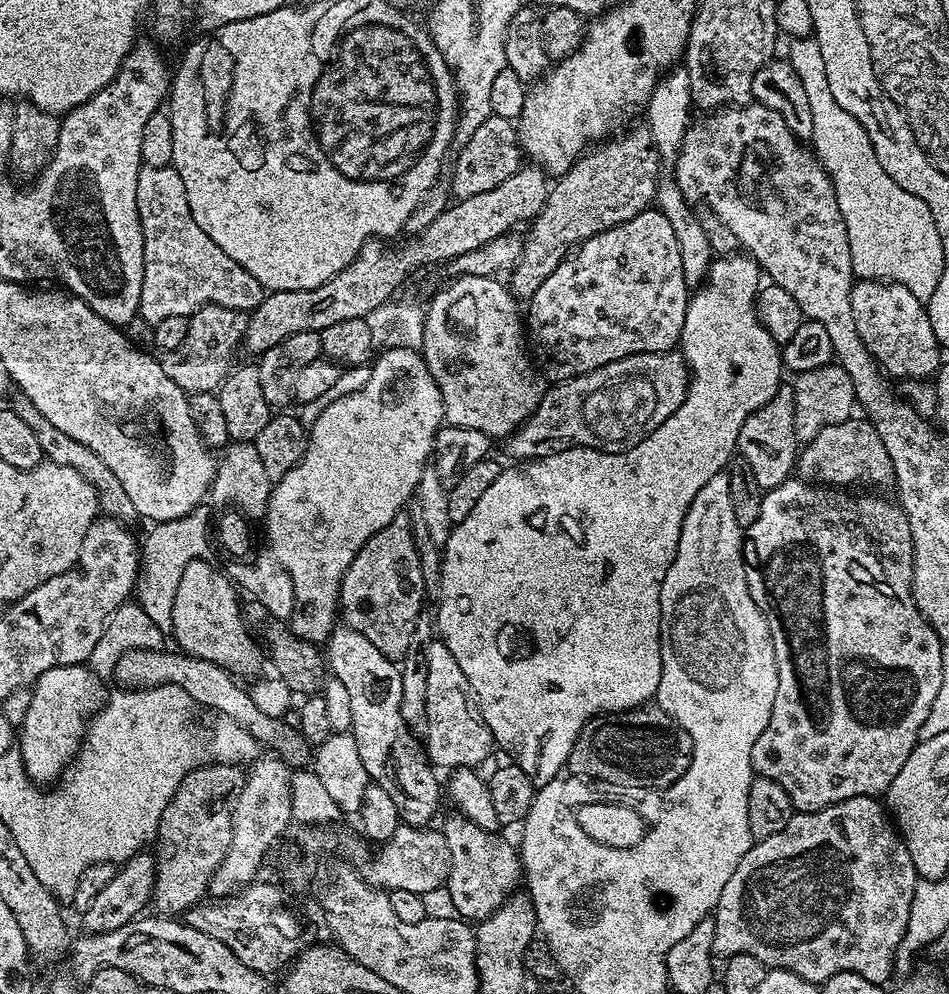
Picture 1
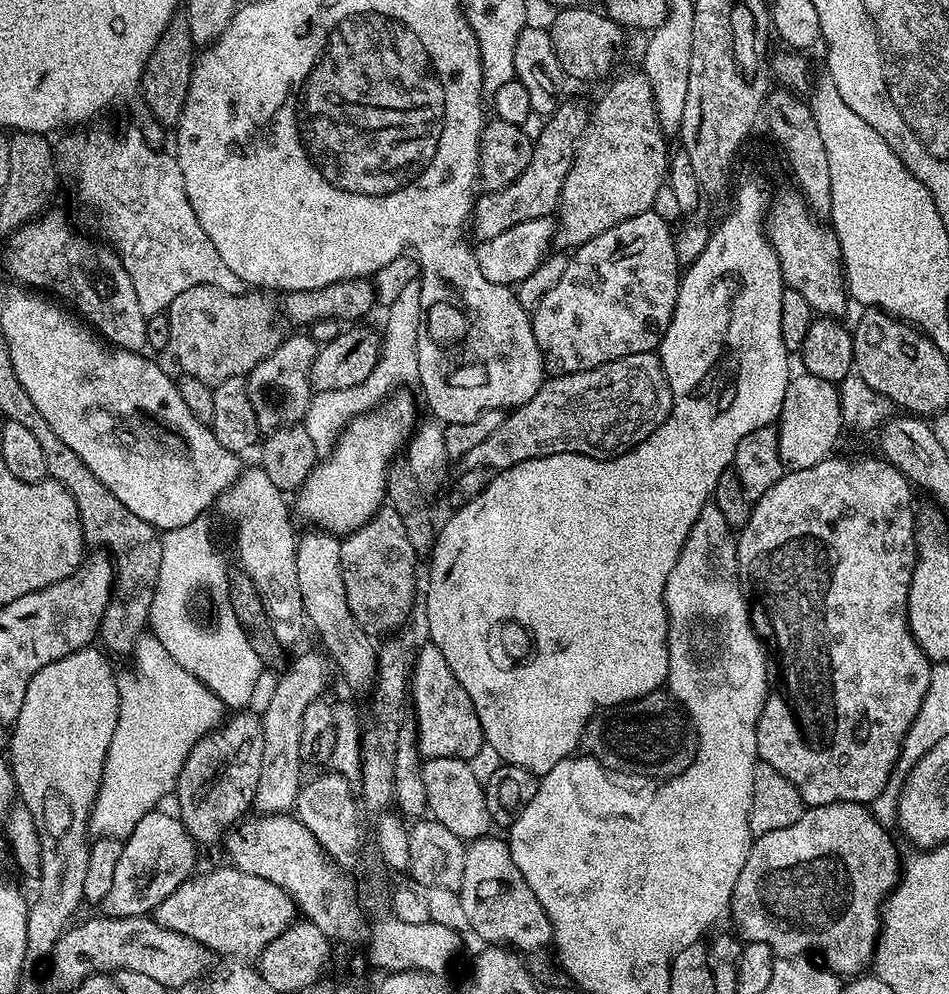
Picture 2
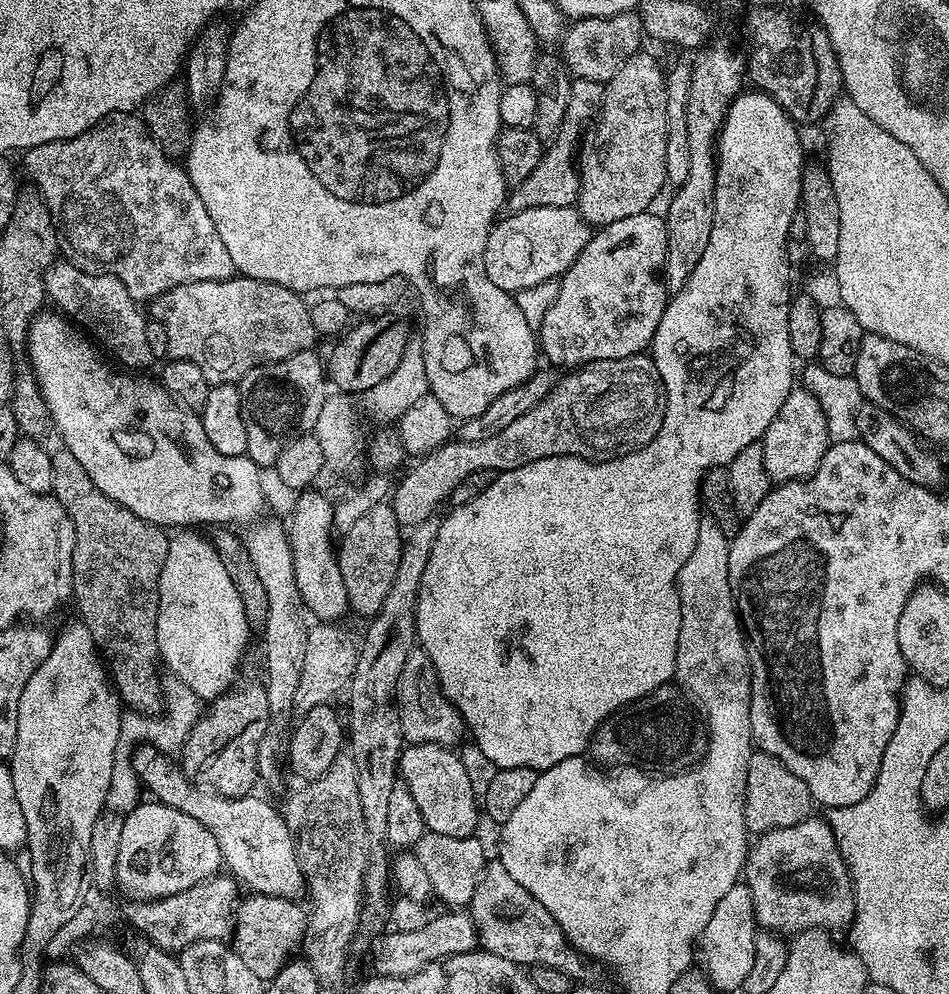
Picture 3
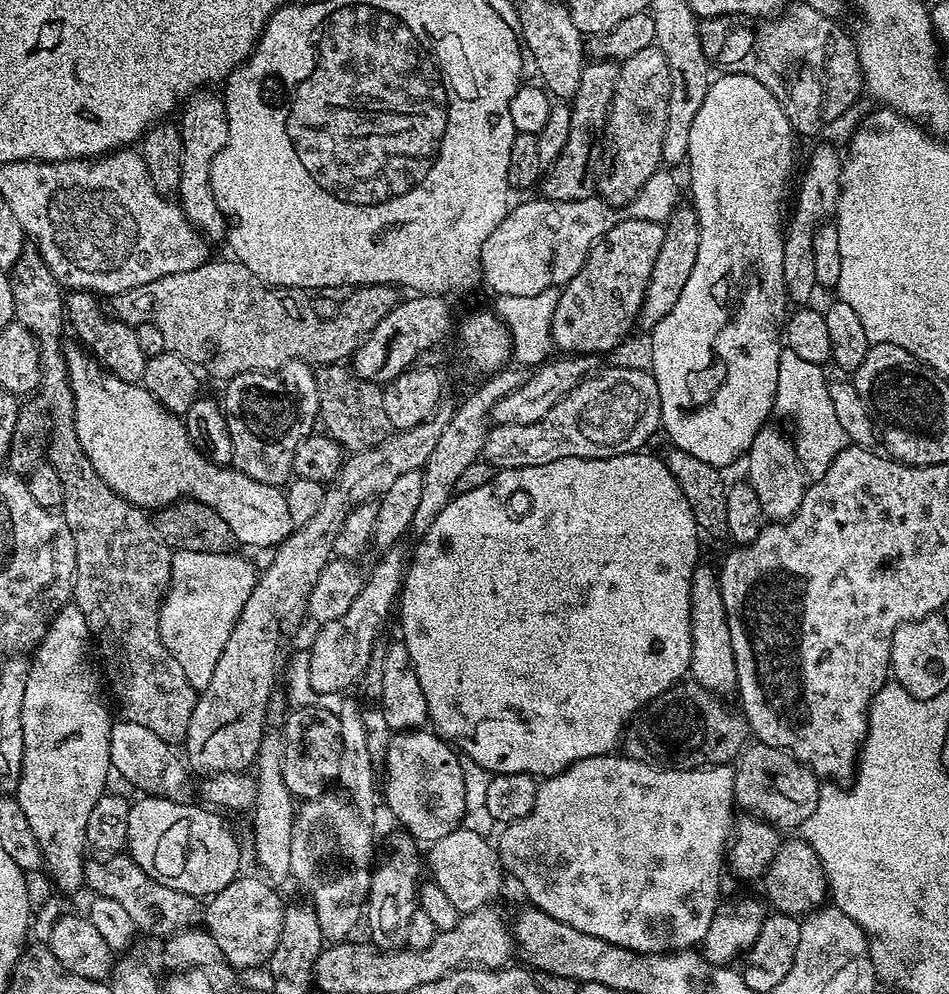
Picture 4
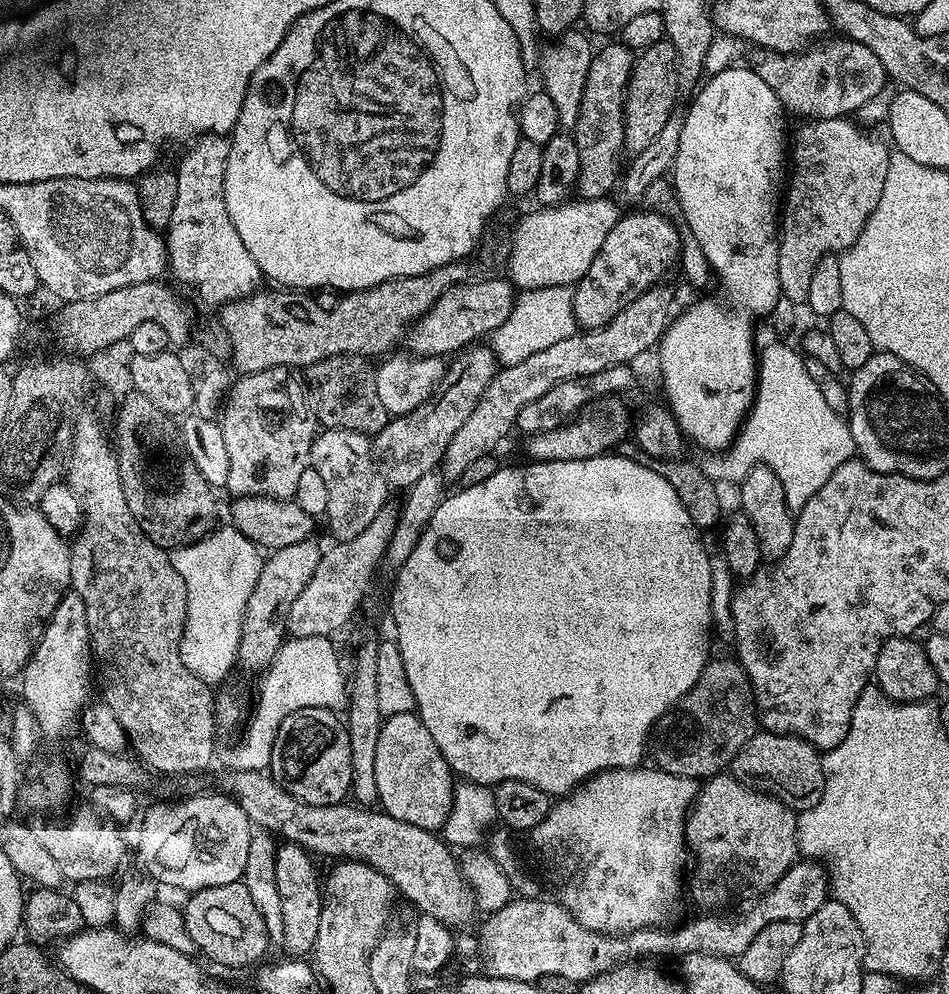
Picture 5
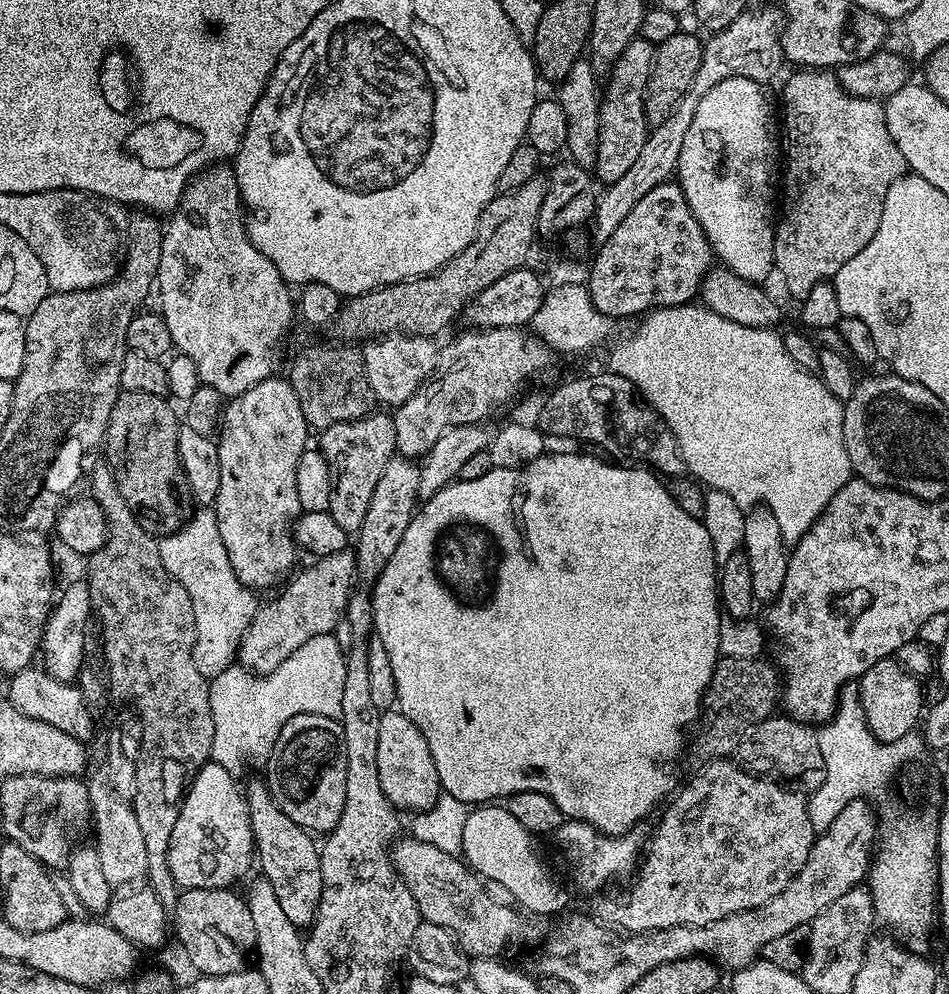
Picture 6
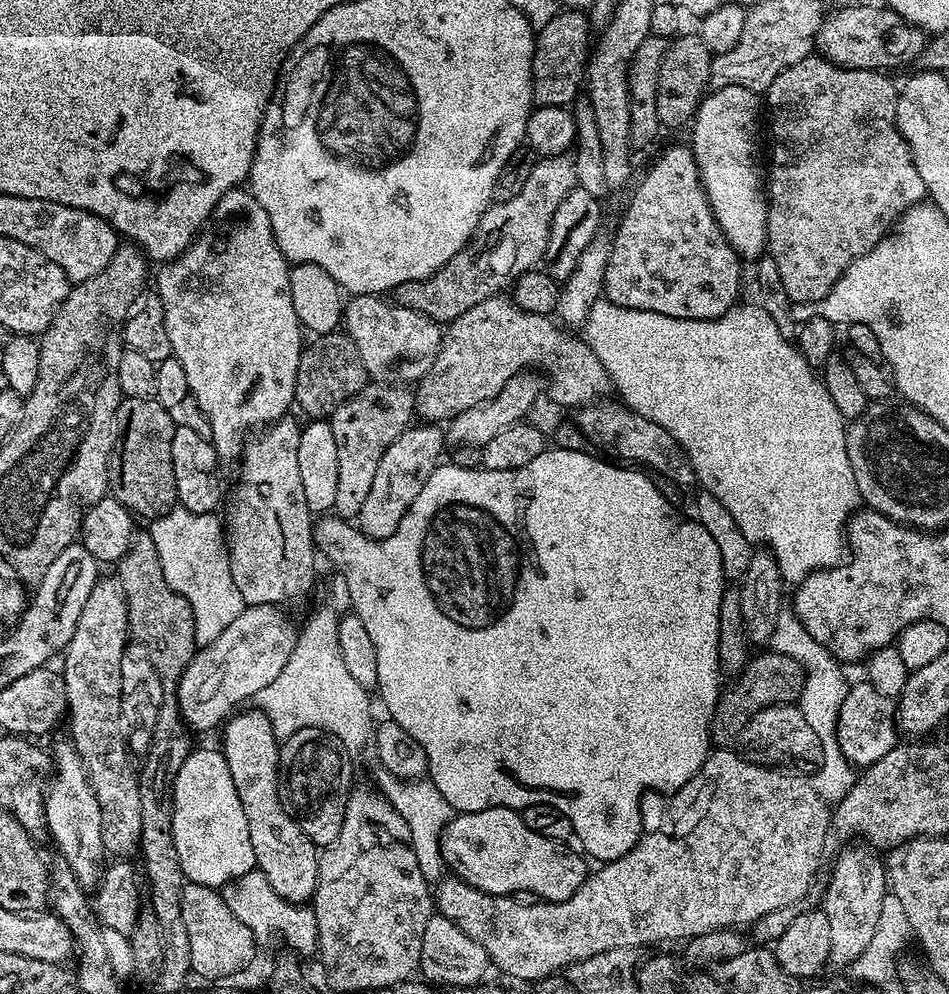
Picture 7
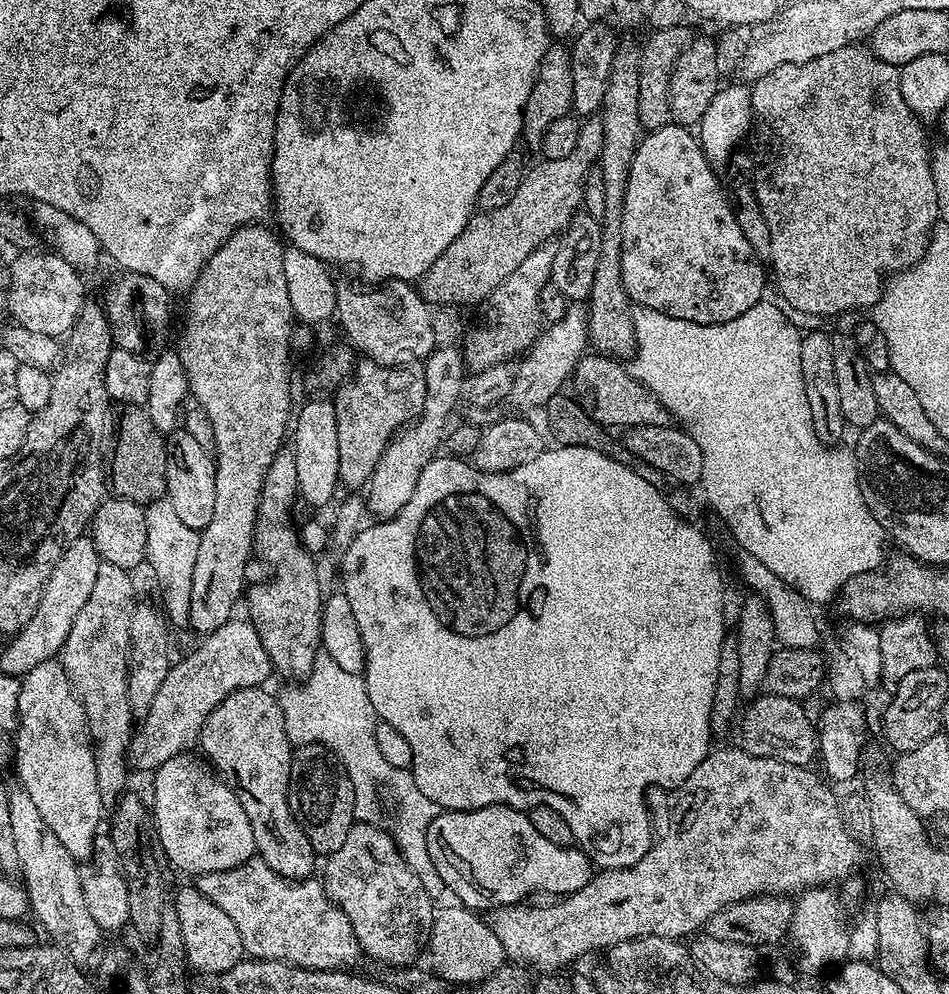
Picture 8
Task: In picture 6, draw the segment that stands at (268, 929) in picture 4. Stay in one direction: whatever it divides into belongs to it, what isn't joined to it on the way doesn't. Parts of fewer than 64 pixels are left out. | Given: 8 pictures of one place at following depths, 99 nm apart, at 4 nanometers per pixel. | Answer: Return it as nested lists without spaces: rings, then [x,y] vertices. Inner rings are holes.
[[[231,887],[185,888],[176,897],[176,936],[188,960],[205,976],[239,972],[253,951],[254,922],[250,919],[247,899]]]

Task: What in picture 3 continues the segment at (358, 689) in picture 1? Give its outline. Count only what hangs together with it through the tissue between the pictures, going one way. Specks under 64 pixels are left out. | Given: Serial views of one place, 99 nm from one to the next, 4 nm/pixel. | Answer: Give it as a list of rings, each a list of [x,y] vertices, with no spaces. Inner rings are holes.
[[[304,490],[299,493],[295,498],[296,501],[292,504],[292,517],[286,520],[286,531],[288,534],[288,541],[292,547],[292,557],[294,558],[294,578],[298,582],[298,590],[300,591],[300,598],[303,607],[307,609],[309,613],[312,612],[316,615],[315,619],[320,622],[340,622],[343,621],[344,615],[349,615],[350,609],[348,607],[348,595],[346,594],[346,582],[342,582],[342,570],[340,569],[340,561],[338,559],[337,549],[334,547],[334,540],[332,544],[332,536],[334,537],[334,504],[325,493],[318,492],[315,490]]]

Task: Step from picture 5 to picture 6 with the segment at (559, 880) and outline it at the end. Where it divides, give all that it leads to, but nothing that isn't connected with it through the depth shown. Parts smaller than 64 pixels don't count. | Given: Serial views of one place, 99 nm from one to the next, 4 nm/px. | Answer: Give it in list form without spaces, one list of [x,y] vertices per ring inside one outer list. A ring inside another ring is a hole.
[[[565,819],[554,834],[558,847],[564,851],[564,860],[572,867],[572,880],[584,892],[596,892],[607,886],[611,880],[631,873],[637,867],[642,844],[635,840],[635,835],[605,836],[593,824],[584,820]]]

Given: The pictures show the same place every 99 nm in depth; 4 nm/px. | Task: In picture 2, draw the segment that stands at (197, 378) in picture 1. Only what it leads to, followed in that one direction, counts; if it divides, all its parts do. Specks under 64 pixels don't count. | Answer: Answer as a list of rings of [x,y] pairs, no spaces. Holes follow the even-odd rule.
[[[213,284],[190,286],[190,290],[182,290],[182,294],[178,294],[174,302],[170,302],[166,313],[170,322],[167,355],[172,355],[173,362],[181,368],[184,376],[193,376],[210,386],[226,382],[226,378],[247,377],[248,373],[254,370],[254,366],[258,366],[258,362],[262,362],[270,353],[278,350],[282,339],[278,304],[268,296],[271,295],[260,290],[227,292],[218,290]]]

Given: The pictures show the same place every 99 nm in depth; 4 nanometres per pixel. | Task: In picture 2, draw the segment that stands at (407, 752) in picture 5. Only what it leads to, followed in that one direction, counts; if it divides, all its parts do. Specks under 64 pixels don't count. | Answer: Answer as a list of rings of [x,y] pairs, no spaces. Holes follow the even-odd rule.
[[[458,758],[424,760],[420,777],[426,788],[426,802],[431,819],[446,826],[447,830],[465,842],[489,835],[493,823],[490,810],[486,810],[484,785],[474,778],[469,761]]]

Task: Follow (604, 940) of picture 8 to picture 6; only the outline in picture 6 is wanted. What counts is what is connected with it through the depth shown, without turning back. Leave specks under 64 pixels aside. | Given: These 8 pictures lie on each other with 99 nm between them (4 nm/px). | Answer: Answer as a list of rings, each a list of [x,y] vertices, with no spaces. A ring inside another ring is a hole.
[[[728,758],[707,761],[703,767],[704,769],[684,789],[681,787],[671,797],[671,800],[673,799],[672,805],[661,814],[660,821],[657,822],[656,829],[653,830],[648,844],[646,840],[646,847],[643,849],[642,859],[639,861],[638,871],[635,873],[635,876],[637,875],[636,881],[629,886],[628,893],[624,896],[624,901],[612,912],[613,918],[621,924],[619,927],[625,933],[666,930],[670,926],[690,926],[691,928],[694,926],[706,926],[710,922],[718,922],[718,918],[726,918],[730,914],[738,914],[742,910],[761,908],[766,902],[770,902],[770,898],[778,895],[796,877],[798,870],[802,870],[802,866],[810,854],[814,839],[814,829],[810,822],[807,799],[803,795],[800,797],[799,794],[801,795],[801,793],[799,791],[793,790],[775,779],[745,772],[739,764]],[[397,839],[390,849],[396,872],[406,882],[410,894],[414,894],[421,917],[446,929],[468,957],[500,958],[511,944],[526,944],[537,938],[539,923],[515,907],[495,903],[485,881],[459,855],[444,853],[431,840],[404,839]]]

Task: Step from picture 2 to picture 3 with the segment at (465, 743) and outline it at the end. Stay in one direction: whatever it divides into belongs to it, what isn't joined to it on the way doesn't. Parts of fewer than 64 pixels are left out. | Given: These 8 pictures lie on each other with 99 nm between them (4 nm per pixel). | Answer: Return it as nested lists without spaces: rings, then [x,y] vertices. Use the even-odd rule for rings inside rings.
[[[419,646],[414,647],[406,658],[398,678],[395,702],[402,734],[408,744],[441,744],[444,748],[452,748],[465,739],[464,720],[446,698],[434,662],[430,662],[424,649]]]

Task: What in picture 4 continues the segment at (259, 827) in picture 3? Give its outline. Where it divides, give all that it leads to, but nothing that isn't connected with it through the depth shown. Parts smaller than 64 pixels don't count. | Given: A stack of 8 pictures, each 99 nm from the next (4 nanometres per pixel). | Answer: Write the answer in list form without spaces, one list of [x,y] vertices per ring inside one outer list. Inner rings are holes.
[[[120,718],[113,723],[110,730],[110,762],[114,769],[115,775],[120,775],[122,779],[129,780],[136,788],[141,788],[141,793],[149,796],[158,796],[161,800],[178,800],[187,801],[188,796],[193,795],[194,780],[188,777],[190,773],[189,765],[186,763],[185,757],[179,751],[175,752],[173,745],[167,740],[158,738],[158,734],[154,734],[154,730],[146,730],[146,726],[138,726],[138,722],[130,722],[129,720]]]

